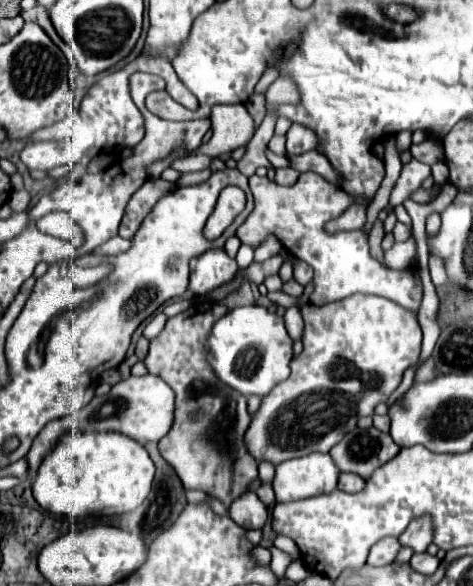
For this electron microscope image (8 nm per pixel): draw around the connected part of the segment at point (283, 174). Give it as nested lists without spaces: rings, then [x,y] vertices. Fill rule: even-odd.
[[[281,168],[277,170],[277,176],[275,176],[275,182],[281,184],[281,186],[293,186],[299,178],[299,172],[293,170],[293,168]]]

